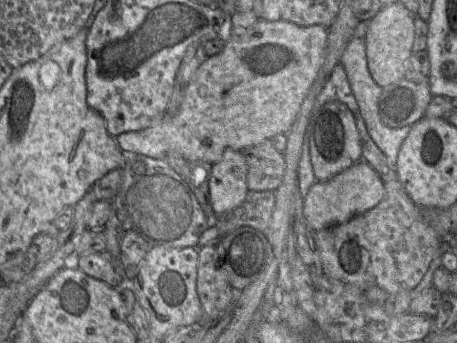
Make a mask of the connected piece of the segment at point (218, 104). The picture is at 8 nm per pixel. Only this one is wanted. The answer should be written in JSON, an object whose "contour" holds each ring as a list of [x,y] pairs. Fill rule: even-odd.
{"contour":[[[260,20],[251,28],[247,29],[246,33],[235,35],[232,34],[230,39],[226,41],[223,50],[219,54],[208,58],[199,67],[194,77],[187,85],[182,104],[174,116],[164,116],[155,125],[141,131],[121,133],[116,137],[116,143],[123,153],[136,153],[155,159],[162,159],[167,152],[176,151],[180,153],[187,161],[204,161],[213,165],[221,160],[225,150],[242,151],[243,149],[255,147],[264,141],[270,141],[270,139],[275,135],[287,135],[298,112],[301,109],[307,93],[309,92],[320,68],[323,65],[327,44],[328,30],[324,26],[312,25],[309,27],[302,27],[286,21],[270,22]]]}

